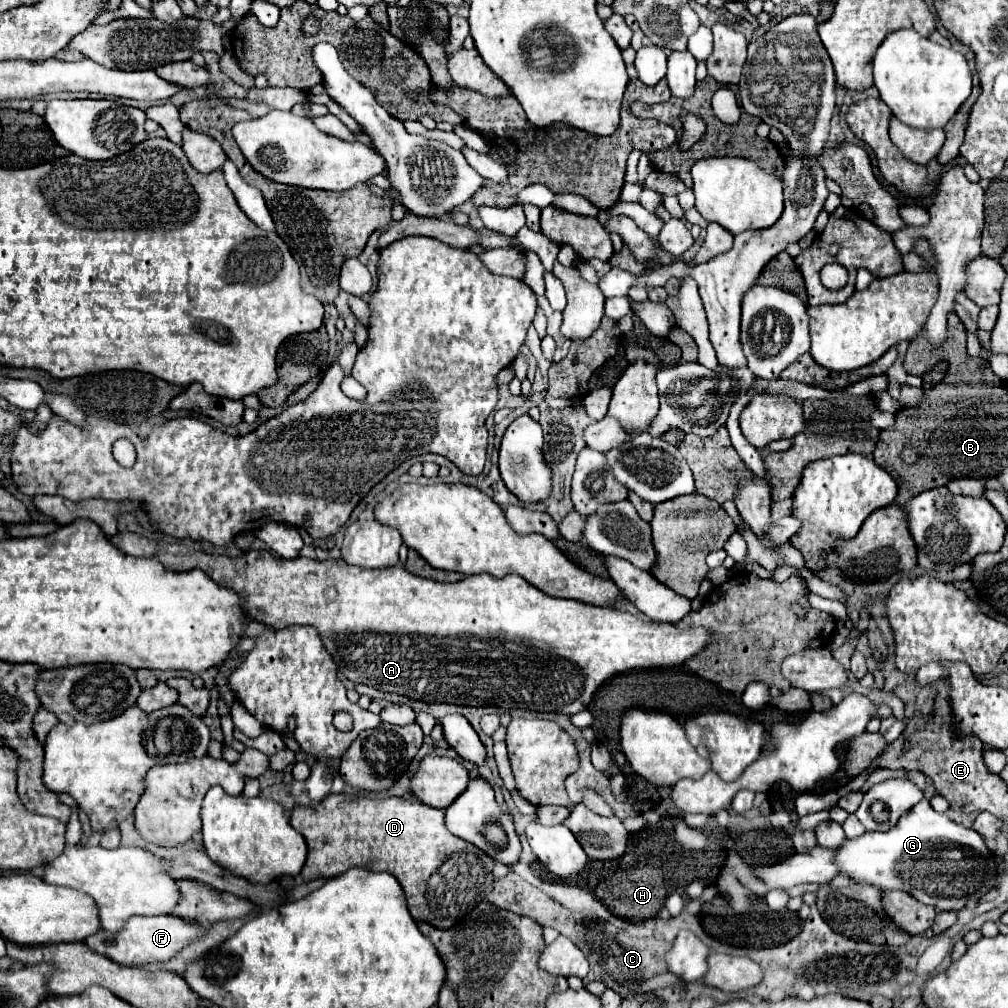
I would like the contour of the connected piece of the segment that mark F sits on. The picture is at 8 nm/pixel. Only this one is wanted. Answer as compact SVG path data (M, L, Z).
M139 915L131 917L125 927L117 933L99 929L95 935L87 937L85 943L109 959L121 965L143 965L143 963L163 963L173 959L183 947L193 939L205 935L205 927L195 927L195 923L185 923L185 919L175 919L175 915Z

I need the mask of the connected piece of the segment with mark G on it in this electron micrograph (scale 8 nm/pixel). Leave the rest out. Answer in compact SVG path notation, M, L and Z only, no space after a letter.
M923 797L889 831L867 831L861 837L845 839L837 847L835 863L843 875L859 885L871 885L881 891L899 889L939 911L959 911L973 907L993 889L999 859L993 857L977 831L933 811Z

